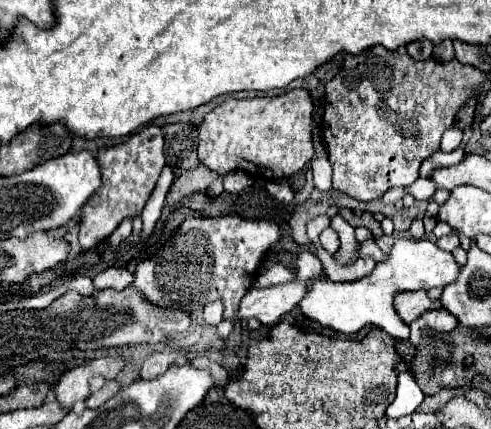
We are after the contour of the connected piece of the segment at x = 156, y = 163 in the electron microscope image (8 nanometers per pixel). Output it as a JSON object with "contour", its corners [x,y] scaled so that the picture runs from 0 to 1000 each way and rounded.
{"contour":[[[299,294],[271,312],[259,331],[234,345],[210,345],[198,359],[198,382],[210,410],[210,438],[169,480],[165,490],[165,536],[161,564],[169,583],[189,583],[222,555],[222,545],[246,522],[255,503],[287,499],[295,471],[303,466],[316,424],[336,392],[336,354],[332,354],[332,317],[320,294]]]}

